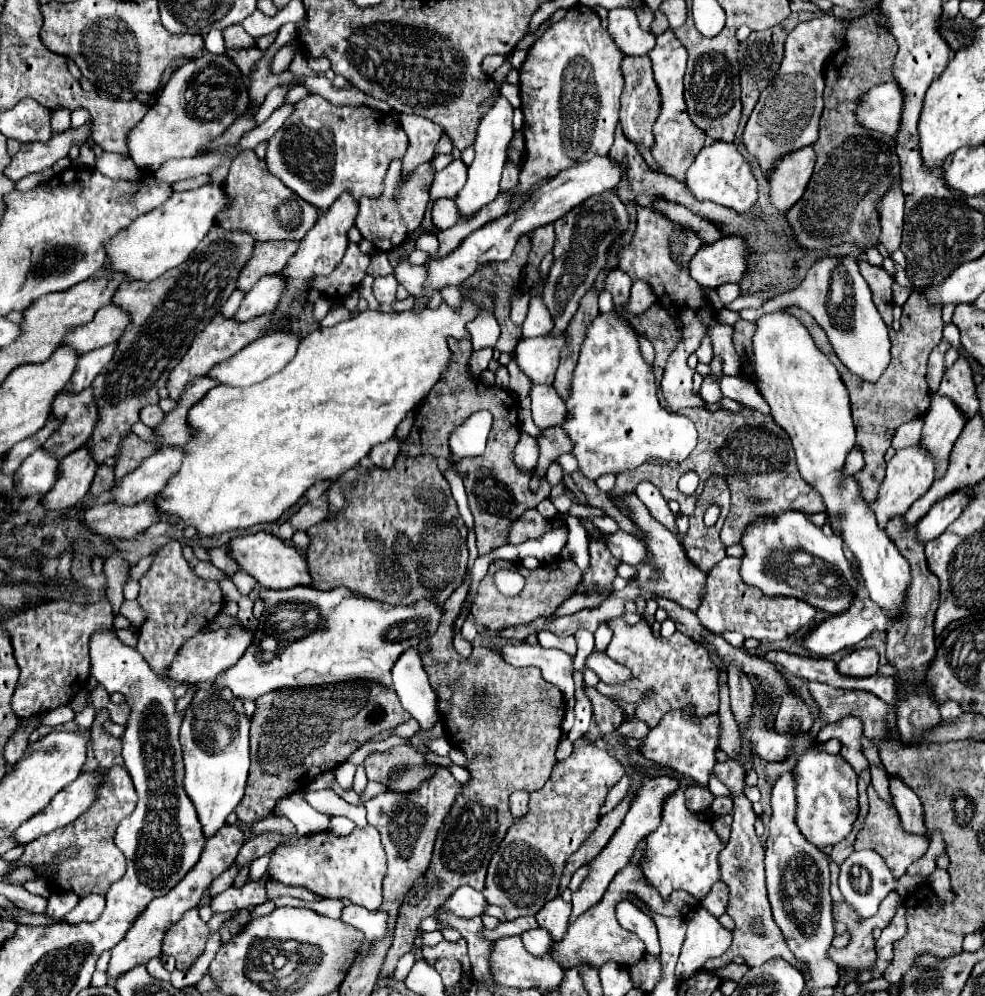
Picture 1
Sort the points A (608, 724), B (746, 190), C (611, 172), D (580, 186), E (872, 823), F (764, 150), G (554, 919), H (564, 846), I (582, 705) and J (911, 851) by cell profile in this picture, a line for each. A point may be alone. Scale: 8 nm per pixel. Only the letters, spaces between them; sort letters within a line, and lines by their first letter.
A
B
C D
E J
F
G
H
I

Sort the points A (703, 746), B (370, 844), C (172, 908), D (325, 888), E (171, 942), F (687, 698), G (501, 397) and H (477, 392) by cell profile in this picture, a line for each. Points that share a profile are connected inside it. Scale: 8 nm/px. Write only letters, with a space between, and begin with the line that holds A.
A
B D
C
E
F
G H

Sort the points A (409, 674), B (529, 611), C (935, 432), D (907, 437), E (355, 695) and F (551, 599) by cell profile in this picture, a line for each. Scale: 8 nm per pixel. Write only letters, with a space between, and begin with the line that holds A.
A
B F
C
D
E

